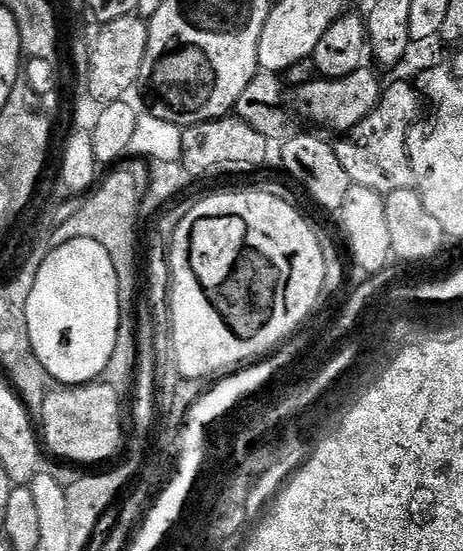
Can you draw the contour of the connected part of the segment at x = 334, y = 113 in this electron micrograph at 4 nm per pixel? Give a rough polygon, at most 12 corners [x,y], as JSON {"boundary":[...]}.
{"boundary":[[379,72],[299,87],[259,73],[237,118],[269,141],[341,137],[378,108]]}

